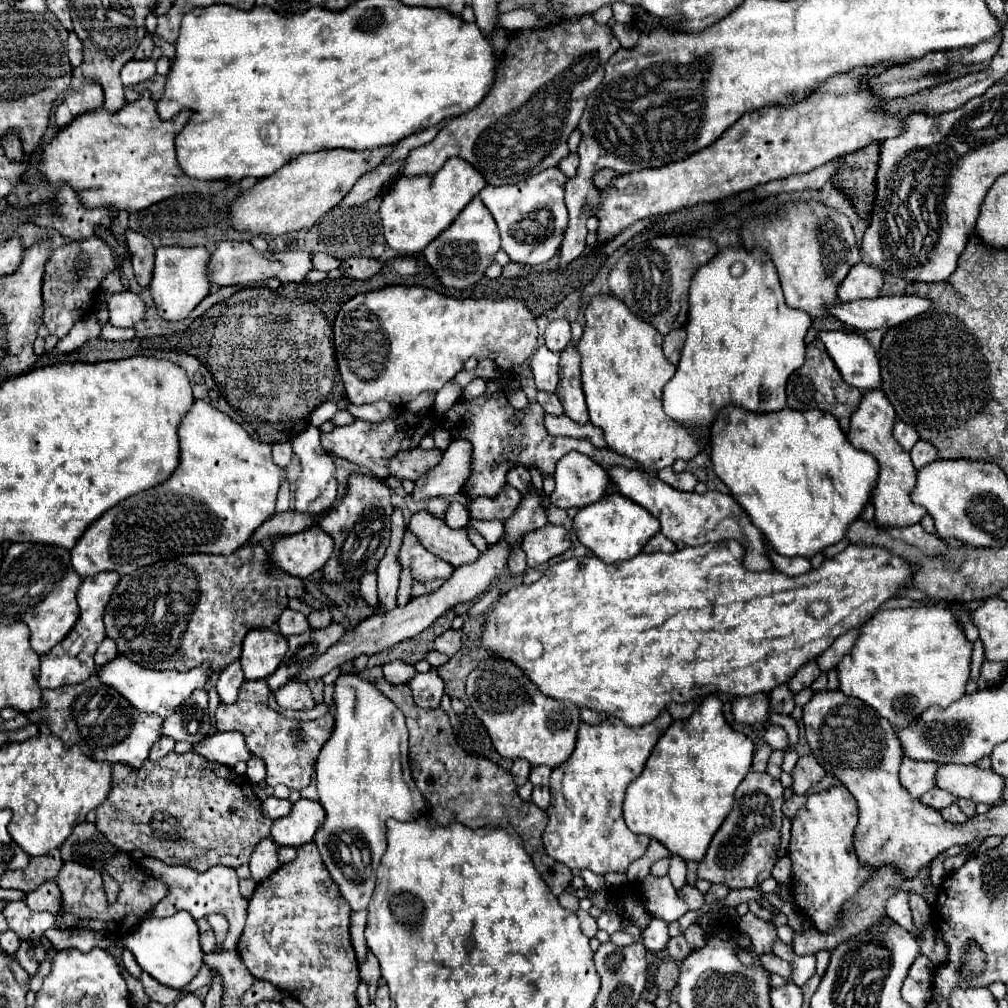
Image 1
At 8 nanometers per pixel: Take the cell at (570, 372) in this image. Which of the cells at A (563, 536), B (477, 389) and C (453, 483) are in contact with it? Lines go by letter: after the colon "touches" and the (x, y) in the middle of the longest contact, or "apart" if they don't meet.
A: apart
B: apart
C: apart

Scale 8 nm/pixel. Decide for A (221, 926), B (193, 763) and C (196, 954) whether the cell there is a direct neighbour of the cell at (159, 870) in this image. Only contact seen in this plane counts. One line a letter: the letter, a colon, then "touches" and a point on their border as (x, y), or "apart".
A: touches (228, 926)
B: touches (189, 865)
C: touches (174, 913)

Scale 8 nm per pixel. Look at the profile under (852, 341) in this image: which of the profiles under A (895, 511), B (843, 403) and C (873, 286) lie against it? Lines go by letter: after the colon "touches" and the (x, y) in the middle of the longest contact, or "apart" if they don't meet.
A: touches (872, 389)
B: touches (838, 367)
C: apart

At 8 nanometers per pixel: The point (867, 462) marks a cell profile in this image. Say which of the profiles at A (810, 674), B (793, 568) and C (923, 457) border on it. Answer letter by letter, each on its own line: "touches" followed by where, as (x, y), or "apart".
A: apart
B: touches (788, 556)
C: apart

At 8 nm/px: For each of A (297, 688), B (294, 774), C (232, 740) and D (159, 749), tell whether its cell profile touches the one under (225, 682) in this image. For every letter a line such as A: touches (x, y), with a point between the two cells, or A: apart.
A: apart
B: touches (236, 698)
C: apart
D: apart

